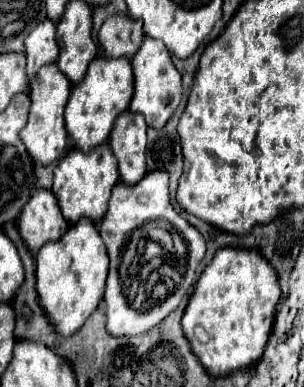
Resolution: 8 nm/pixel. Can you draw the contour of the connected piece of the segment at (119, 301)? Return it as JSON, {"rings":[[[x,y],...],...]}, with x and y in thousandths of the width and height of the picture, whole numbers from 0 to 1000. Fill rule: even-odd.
{"rings":[[[493,442],[467,457],[461,473],[434,483],[421,483],[414,473],[382,473],[382,483],[368,483],[368,514],[355,525],[355,545],[329,571],[329,612],[349,628],[362,664],[362,695],[342,752],[349,824],[355,824],[349,855],[362,866],[461,866],[513,845],[546,814],[559,814],[592,788],[592,778],[625,752],[625,742],[645,731],[645,700],[678,649],[671,612],[572,545],[553,509],[553,452],[539,442]],[[487,623],[526,633],[533,680],[507,700],[493,700],[493,674],[474,669],[474,633]]]}

